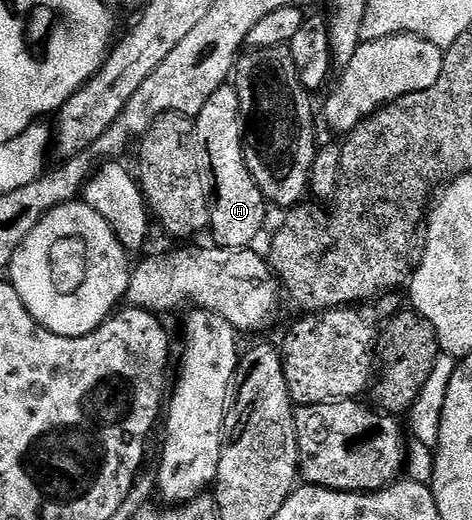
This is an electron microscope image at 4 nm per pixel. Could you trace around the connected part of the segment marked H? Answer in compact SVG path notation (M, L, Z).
M226 84L218 88L218 90L213 93L211 96L211 100L207 100L207 104L203 104L203 108L200 112L195 116L195 134L199 139L201 137L200 145L205 149L205 151L209 154L209 167L213 177L213 195L210 197L210 206L209 206L209 214L210 220L209 225L211 227L211 233L213 232L216 245L219 246L243 246L246 248L252 247L254 245L253 241L256 240L257 237L261 234L261 229L265 226L265 210L267 211L267 203L263 195L259 192L259 188L255 184L255 180L253 179L253 174L247 168L247 164L245 163L245 159L247 157L247 138L243 133L243 104L239 100L239 96L237 95L236 85Z

